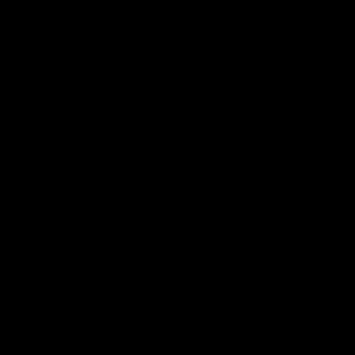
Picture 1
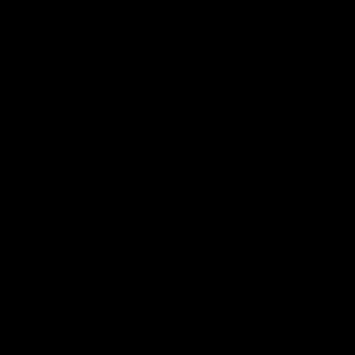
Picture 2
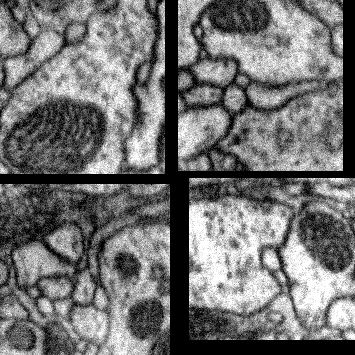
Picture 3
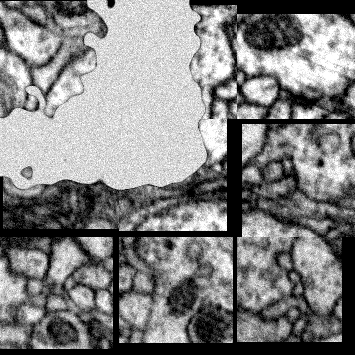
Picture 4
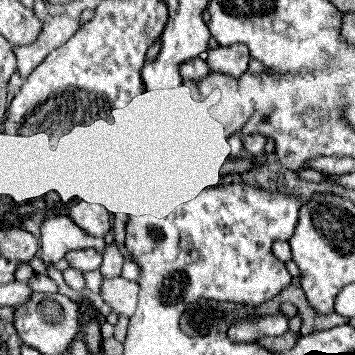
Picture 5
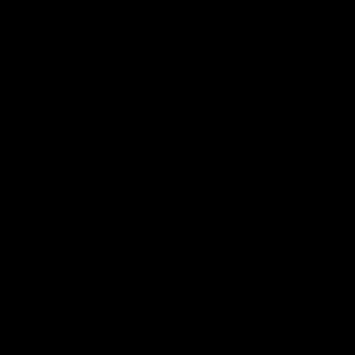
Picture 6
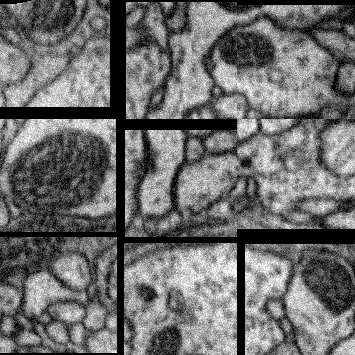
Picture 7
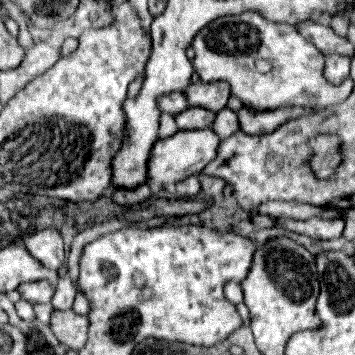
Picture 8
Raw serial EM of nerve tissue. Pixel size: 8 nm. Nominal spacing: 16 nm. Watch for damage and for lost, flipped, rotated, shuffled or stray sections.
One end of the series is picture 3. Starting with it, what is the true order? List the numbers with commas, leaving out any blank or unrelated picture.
3, 8, 5, 7, 4

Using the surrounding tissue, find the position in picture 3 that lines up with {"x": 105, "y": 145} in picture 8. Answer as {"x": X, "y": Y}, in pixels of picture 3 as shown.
{"x": 115, "y": 129}

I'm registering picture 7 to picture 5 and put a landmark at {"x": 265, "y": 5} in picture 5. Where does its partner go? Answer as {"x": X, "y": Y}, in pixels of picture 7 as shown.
{"x": 261, "y": 54}

